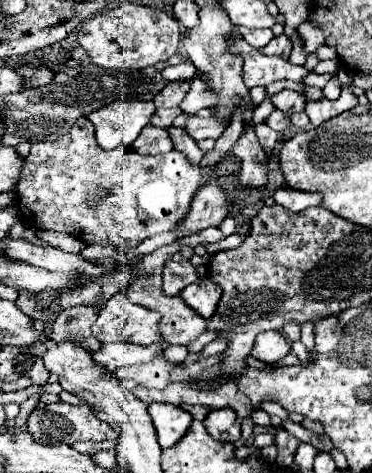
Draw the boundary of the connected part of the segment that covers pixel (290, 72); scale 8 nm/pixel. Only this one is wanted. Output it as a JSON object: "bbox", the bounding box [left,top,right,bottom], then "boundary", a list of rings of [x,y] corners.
{"bbox":[231,37,309,89],"boundary":[[[233,37],[231,47],[235,53],[241,53],[245,59],[243,65],[243,81],[249,89],[259,85],[269,85],[273,81],[291,79],[291,81],[303,81],[303,77],[309,73],[303,65],[293,65],[289,59],[281,57],[267,57],[261,55],[255,47],[247,45],[241,37]]]}

